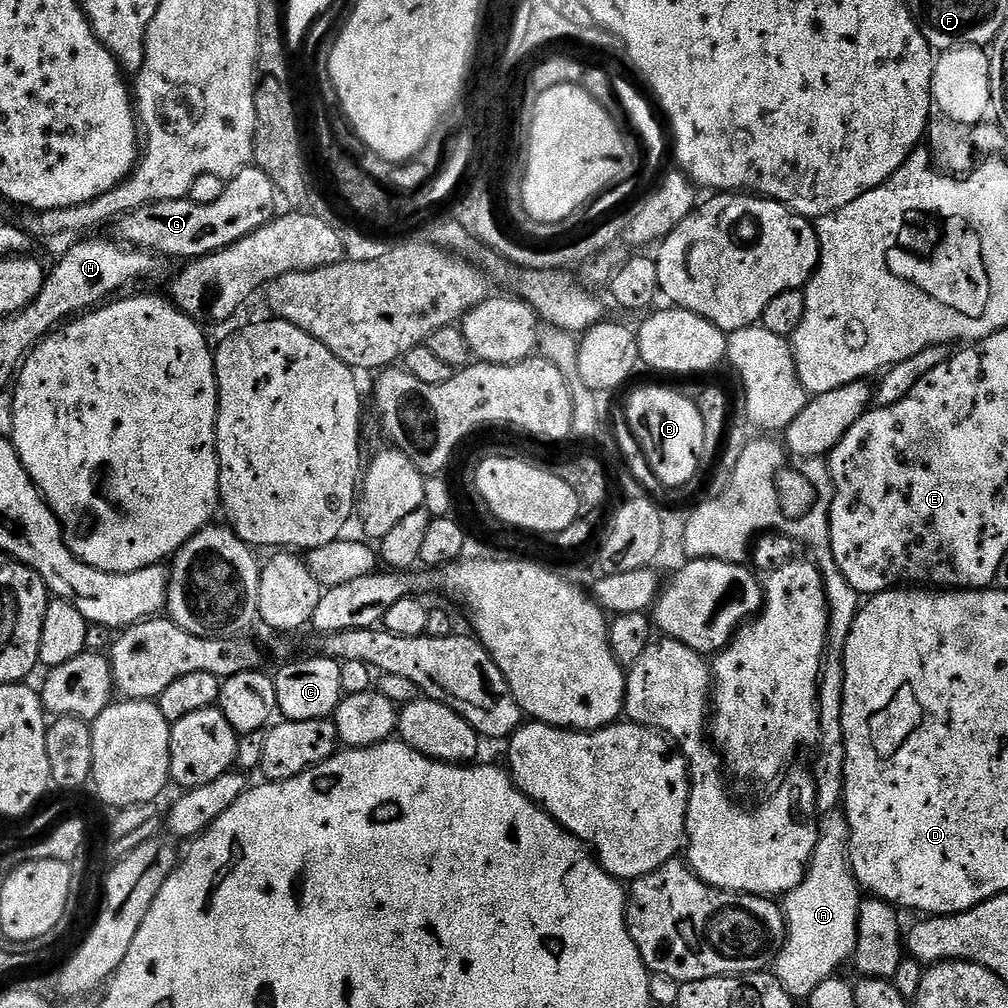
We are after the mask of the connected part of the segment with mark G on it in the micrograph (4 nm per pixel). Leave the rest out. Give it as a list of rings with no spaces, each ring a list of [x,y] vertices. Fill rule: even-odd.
[[[249,166],[239,169],[225,183],[222,198],[214,202],[199,204],[187,198],[169,198],[127,212],[115,221],[115,239],[160,258],[177,256],[180,262],[187,262],[234,246],[246,234],[269,224],[278,212],[276,200],[278,193],[272,179],[261,168]]]

